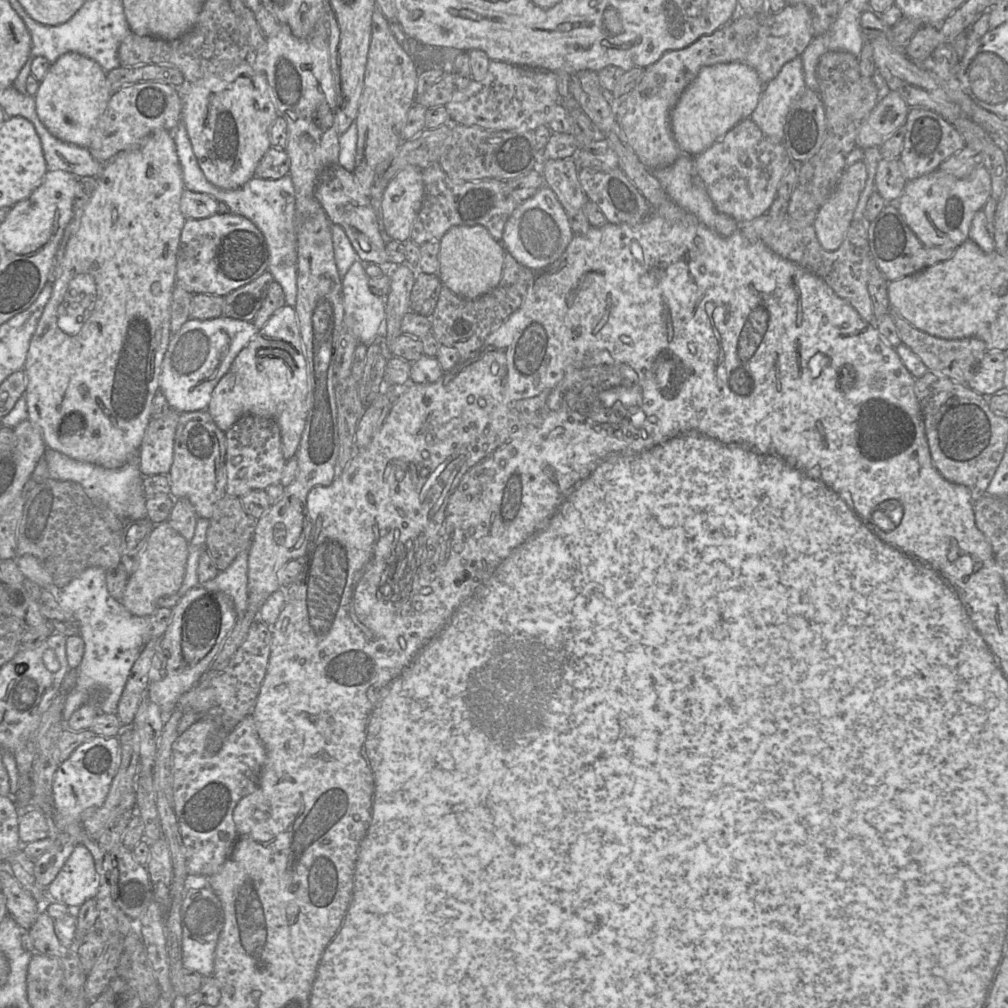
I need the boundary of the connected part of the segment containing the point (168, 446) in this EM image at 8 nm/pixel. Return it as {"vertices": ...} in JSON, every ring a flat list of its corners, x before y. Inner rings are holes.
{"vertices":[[170,409,164,416,150,419,139,449,138,467,142,476,169,474,180,414]]}

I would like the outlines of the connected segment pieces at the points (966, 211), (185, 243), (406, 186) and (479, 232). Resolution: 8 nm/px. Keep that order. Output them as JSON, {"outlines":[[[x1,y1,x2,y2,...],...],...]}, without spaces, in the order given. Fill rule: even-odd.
{"outlines":[[[978,166,966,178,957,178,937,168,907,181,898,209,923,245,958,248,969,238,974,215,990,198,991,175,985,166]],[[218,212,202,219,186,219,176,254,176,284,191,294,225,297,267,271,268,249,261,231,244,216]],[[414,167,400,170,383,193,381,210,384,230,393,240,406,242,410,237,424,195,422,171]],[[482,225,453,226,440,240,438,276,443,286,461,298,476,299,493,290,499,283,504,260,504,247]]]}

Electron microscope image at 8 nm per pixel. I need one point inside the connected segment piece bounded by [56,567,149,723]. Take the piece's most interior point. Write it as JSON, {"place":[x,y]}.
{"place":[114,638]}

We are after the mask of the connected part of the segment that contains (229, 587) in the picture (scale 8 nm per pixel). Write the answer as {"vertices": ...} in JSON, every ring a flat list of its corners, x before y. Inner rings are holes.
{"vertices":[[249,547,240,552,226,570,220,571,212,580,199,584,205,589,228,594,238,616,247,610,248,556]]}

